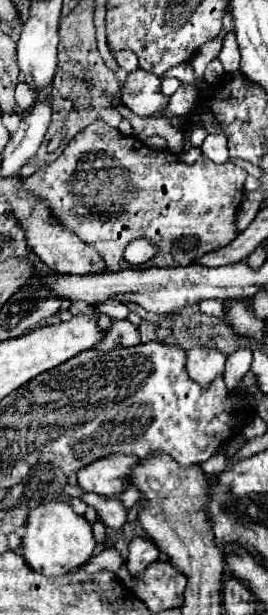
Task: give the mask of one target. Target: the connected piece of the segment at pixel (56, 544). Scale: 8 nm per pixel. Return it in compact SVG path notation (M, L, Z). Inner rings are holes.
M41 501L35 509L27 513L25 535L21 537L21 551L31 569L43 575L65 575L83 563L87 563L93 555L95 539L91 525L79 517L69 503L63 501Z

